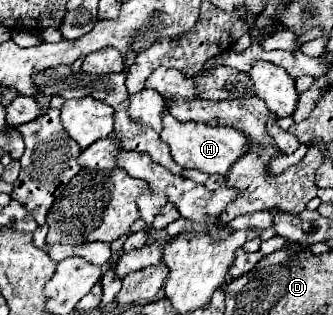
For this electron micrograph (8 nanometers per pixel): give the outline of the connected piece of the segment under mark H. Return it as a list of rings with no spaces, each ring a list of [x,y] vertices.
[[[166,108],[162,114],[162,132],[160,132],[160,140],[166,142],[170,146],[172,158],[176,164],[184,166],[184,168],[198,168],[202,172],[208,174],[228,174],[228,168],[248,150],[248,140],[242,132],[234,130],[234,128],[224,128],[224,126],[208,126],[202,122],[182,122],[176,120],[174,116],[170,116],[170,110]]]

